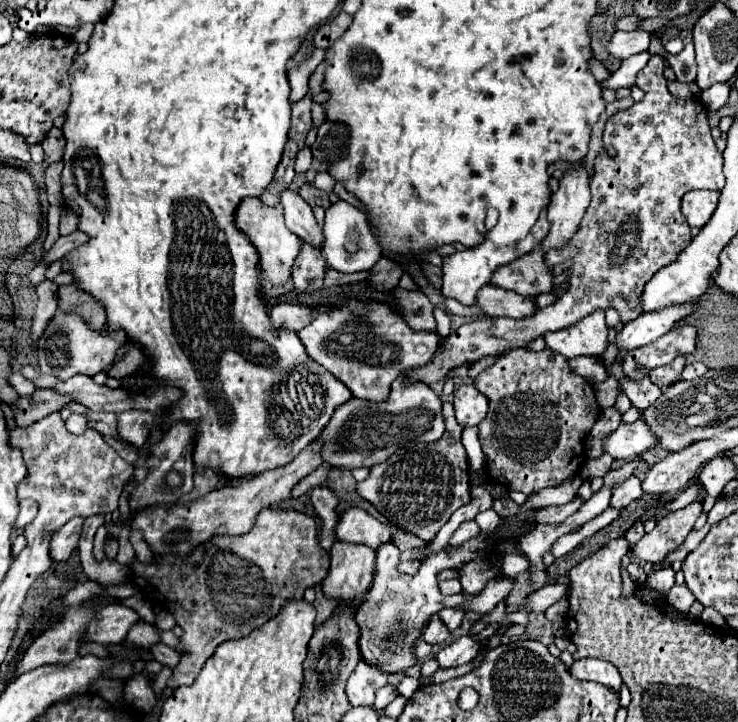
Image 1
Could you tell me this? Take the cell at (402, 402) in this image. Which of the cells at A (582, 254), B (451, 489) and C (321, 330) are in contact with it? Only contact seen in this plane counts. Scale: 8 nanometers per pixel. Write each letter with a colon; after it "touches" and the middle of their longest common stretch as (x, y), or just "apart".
A: touches (414, 382)
B: touches (417, 442)
C: touches (376, 401)

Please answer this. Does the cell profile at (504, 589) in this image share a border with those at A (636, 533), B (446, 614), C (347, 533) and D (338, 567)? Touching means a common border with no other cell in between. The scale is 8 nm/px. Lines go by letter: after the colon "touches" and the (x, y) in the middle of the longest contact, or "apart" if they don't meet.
A: apart
B: touches (452, 606)
C: touches (383, 543)
D: touches (373, 569)

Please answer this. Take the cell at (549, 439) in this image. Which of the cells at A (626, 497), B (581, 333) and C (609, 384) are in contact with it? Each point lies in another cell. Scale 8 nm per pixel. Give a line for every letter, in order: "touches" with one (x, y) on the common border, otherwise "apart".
A: apart
B: touches (557, 352)
C: touches (596, 399)

